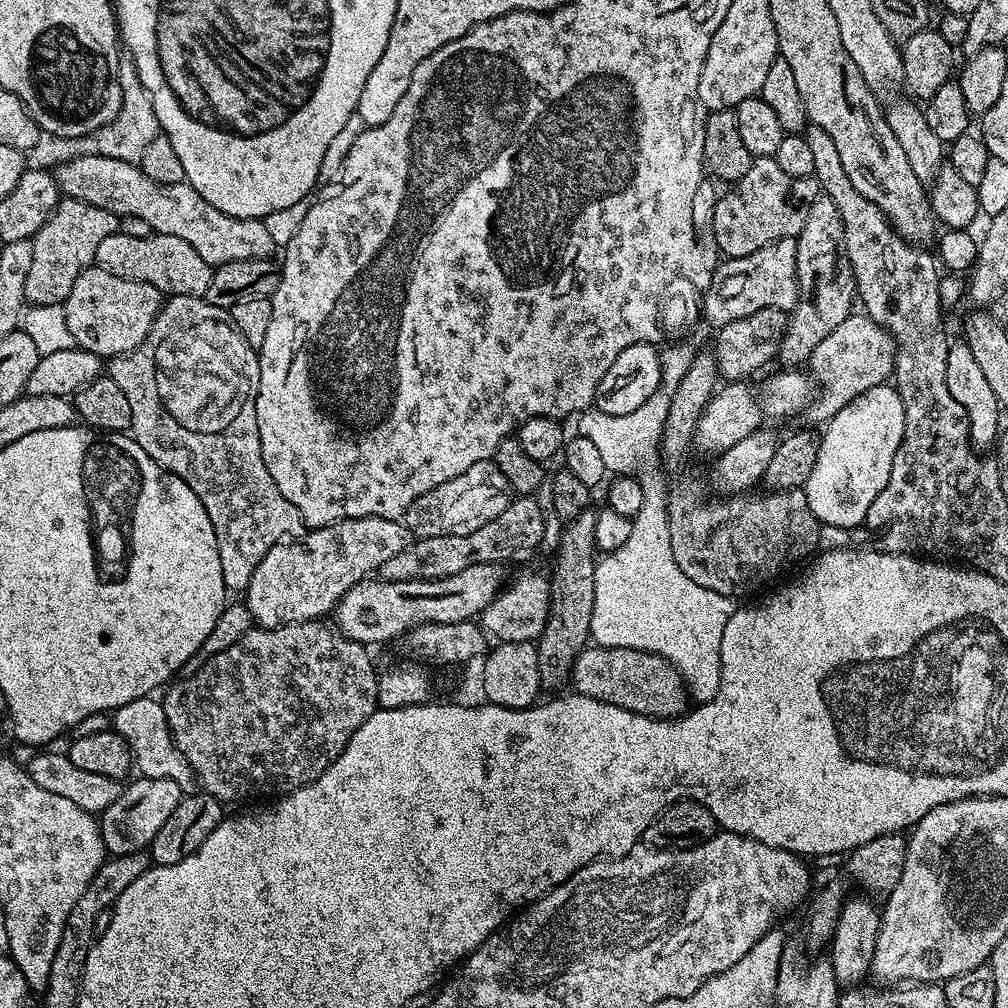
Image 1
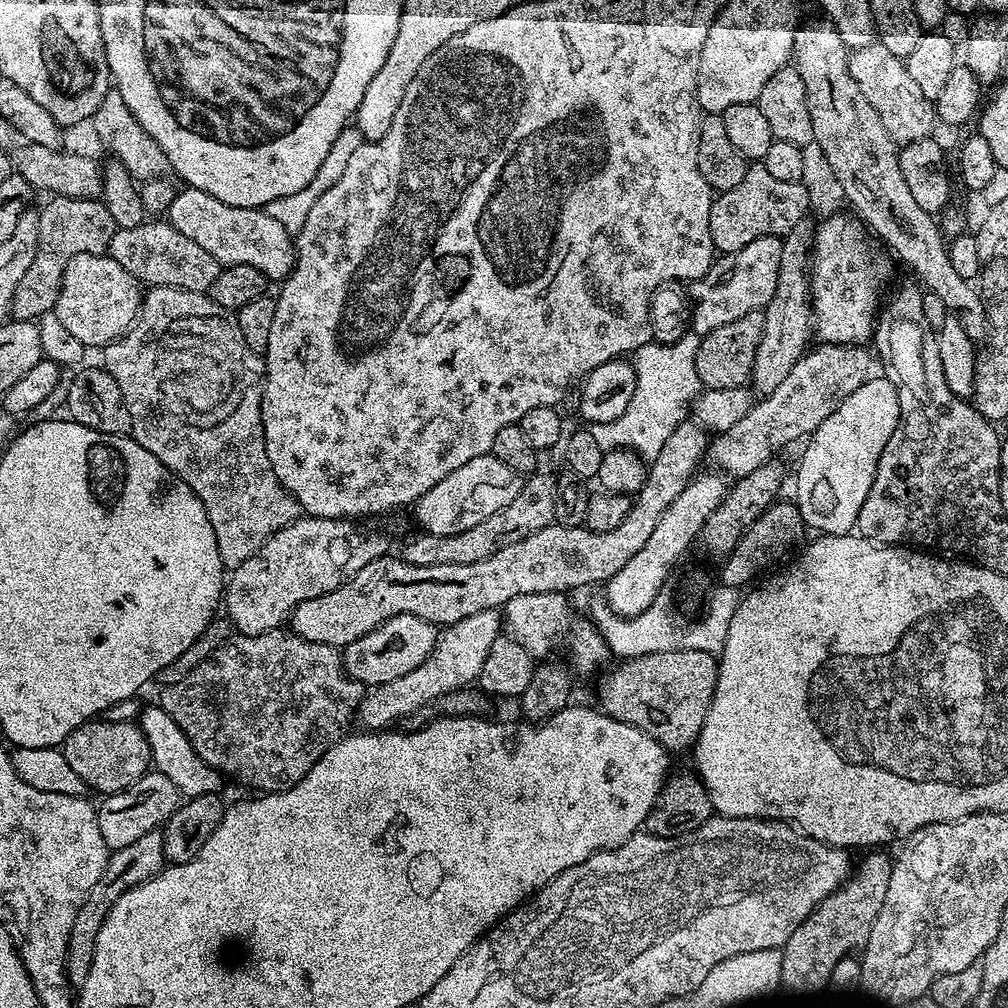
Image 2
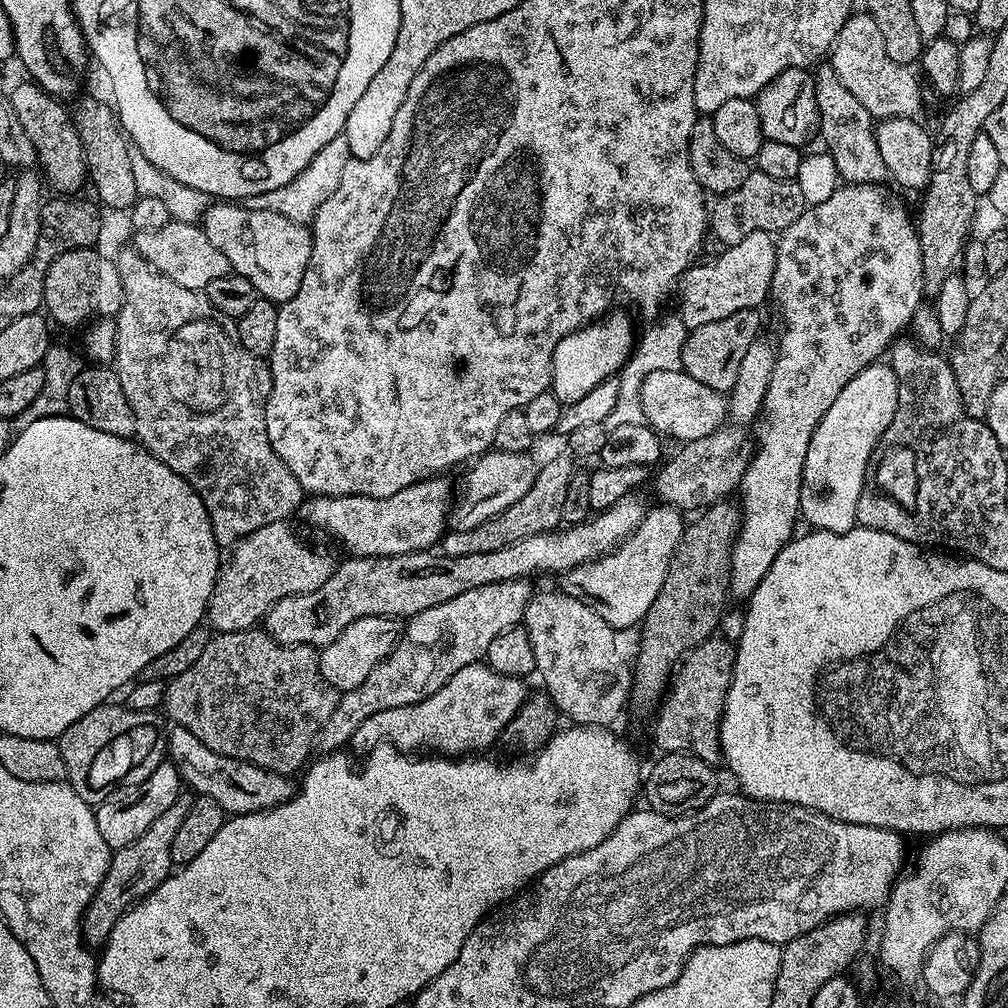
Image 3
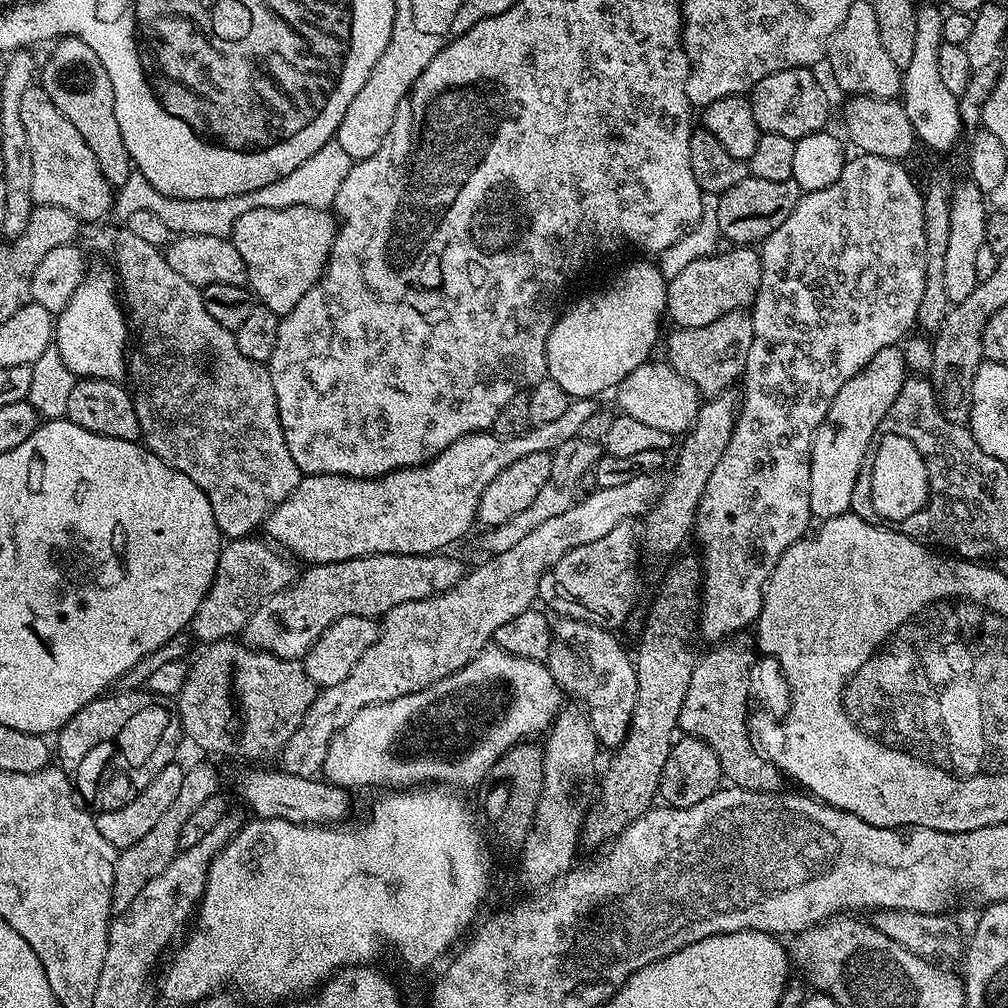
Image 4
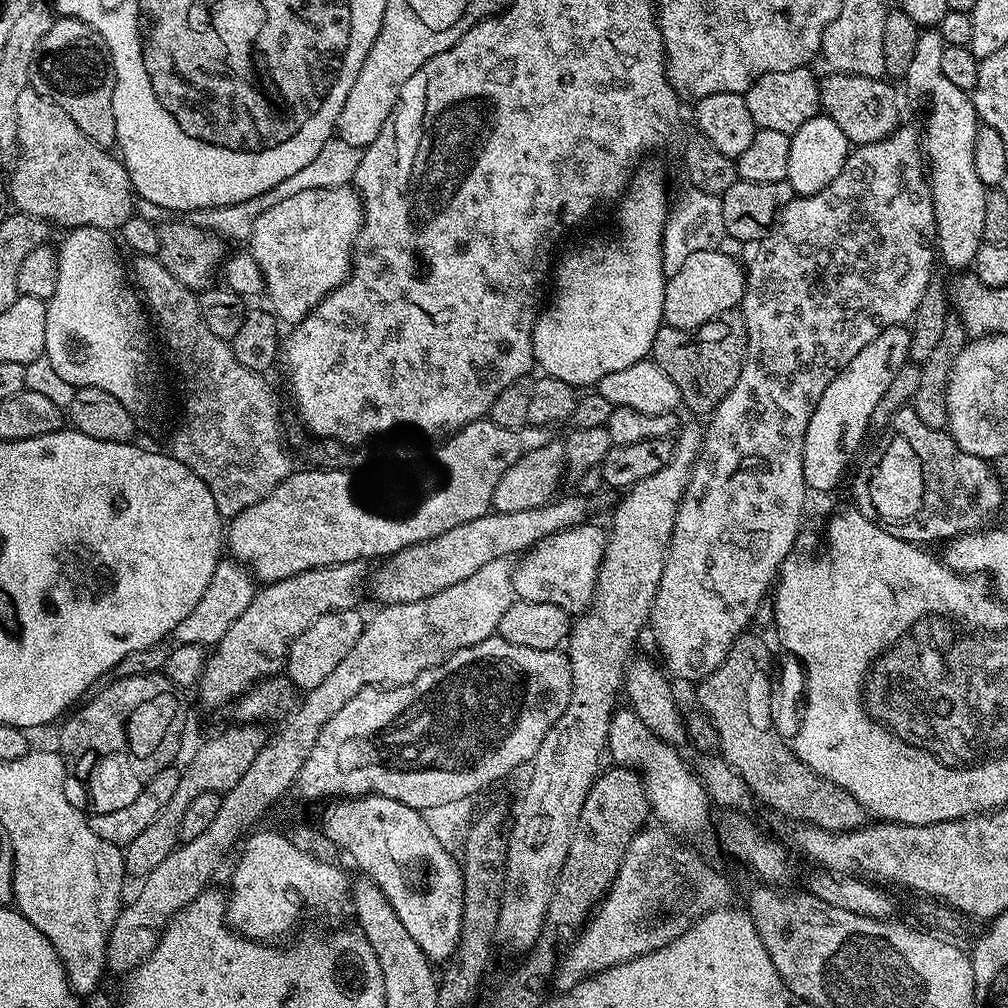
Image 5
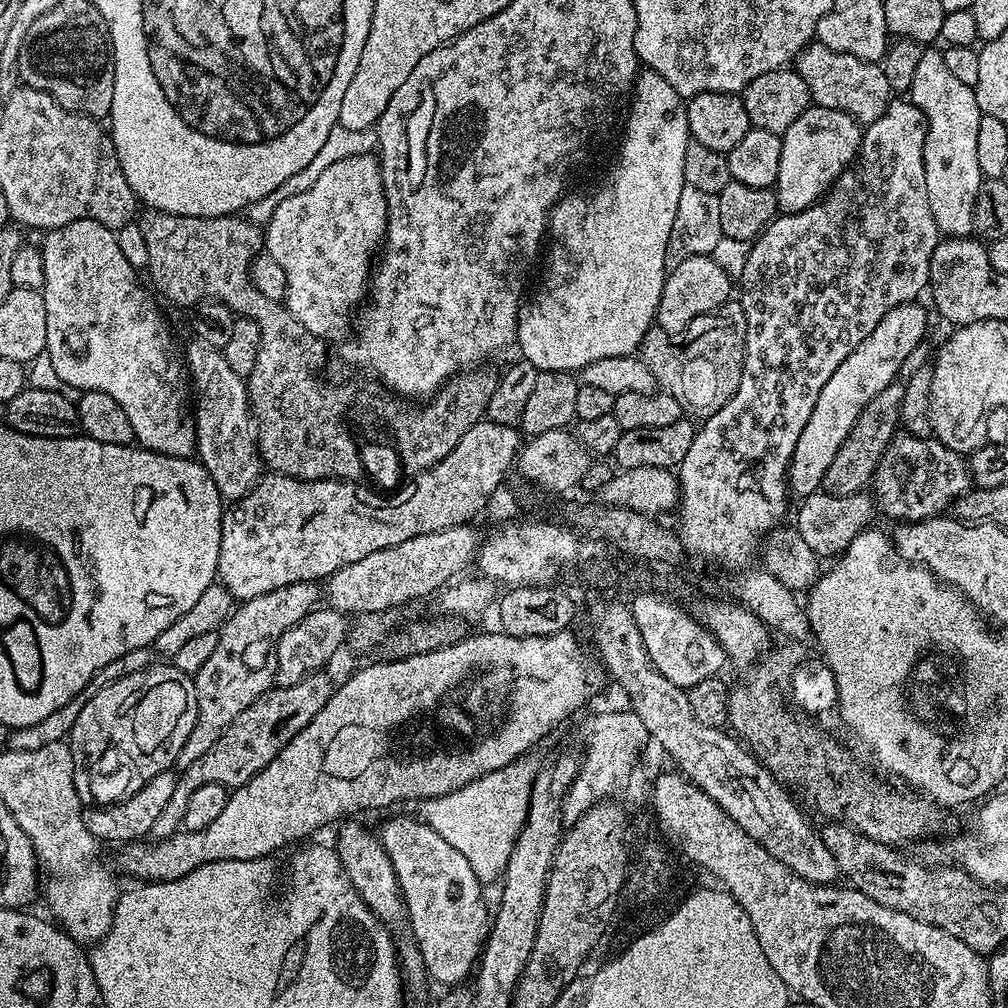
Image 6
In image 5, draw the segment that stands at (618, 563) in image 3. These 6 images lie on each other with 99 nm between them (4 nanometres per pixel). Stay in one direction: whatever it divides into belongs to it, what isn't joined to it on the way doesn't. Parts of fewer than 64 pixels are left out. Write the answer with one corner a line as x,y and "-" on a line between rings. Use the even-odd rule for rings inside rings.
596,522
555,532
548,540
531,549
519,561
520,565
515,565
512,585
517,597
526,602
550,602
554,606
562,606
562,610
570,614
585,611
596,594
596,579
604,557
605,543
605,529
600,529

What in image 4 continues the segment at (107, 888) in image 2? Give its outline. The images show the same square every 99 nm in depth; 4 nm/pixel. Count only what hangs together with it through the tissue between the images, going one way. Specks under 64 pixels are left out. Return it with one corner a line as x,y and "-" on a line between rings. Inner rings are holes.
196,764
189,767
182,778
182,787
179,794
174,798
174,803
158,818
158,823
153,826
142,838
142,842
134,842
134,846
119,849
116,865
114,866
114,886
112,887
112,911
119,914
124,912
138,898
142,886
151,882
170,866
170,862
180,851
180,835
182,826
206,798
217,795
221,791
220,780
216,777
216,768
212,764

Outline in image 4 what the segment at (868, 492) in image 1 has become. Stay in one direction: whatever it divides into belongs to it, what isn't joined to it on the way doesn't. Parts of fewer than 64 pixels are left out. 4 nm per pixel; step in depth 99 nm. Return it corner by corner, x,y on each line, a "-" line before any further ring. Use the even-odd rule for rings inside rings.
900,346
883,348
866,362
866,366
834,398
823,424
812,440
810,462
810,510
817,521
842,516
852,506
854,482
860,473
866,450
874,438
874,430
886,410
894,406
894,398
902,390
906,379
904,349

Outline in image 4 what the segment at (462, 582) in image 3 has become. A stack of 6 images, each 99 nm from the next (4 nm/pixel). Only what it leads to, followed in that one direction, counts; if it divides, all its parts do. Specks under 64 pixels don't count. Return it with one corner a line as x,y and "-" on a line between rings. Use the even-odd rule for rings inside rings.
378,554
359,556
333,564
313,564
305,567
302,575
289,588
276,592
250,618
246,640
251,647
269,652
278,658
300,660
318,642
318,638
338,618
371,616
383,618
394,606
437,596
450,590
464,579
466,567
448,554
430,556
399,556

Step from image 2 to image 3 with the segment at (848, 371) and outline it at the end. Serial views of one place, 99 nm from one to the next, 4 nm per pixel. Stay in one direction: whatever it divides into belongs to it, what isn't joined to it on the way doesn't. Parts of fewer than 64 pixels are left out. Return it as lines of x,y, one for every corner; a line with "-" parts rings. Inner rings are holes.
721,426
706,434
706,438
681,443
677,447
680,449
659,465
660,473
656,476
657,501
681,510
700,510
731,497
740,487
740,480
754,451
753,441
751,444
744,432
747,431
740,426

